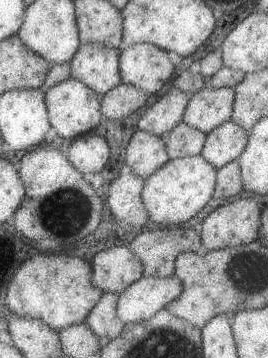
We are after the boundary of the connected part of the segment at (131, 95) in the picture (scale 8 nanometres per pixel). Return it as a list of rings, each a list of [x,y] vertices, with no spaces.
[[[123,82],[103,96],[103,116],[110,120],[122,120],[132,116],[136,110],[148,104],[148,96],[141,88]]]

